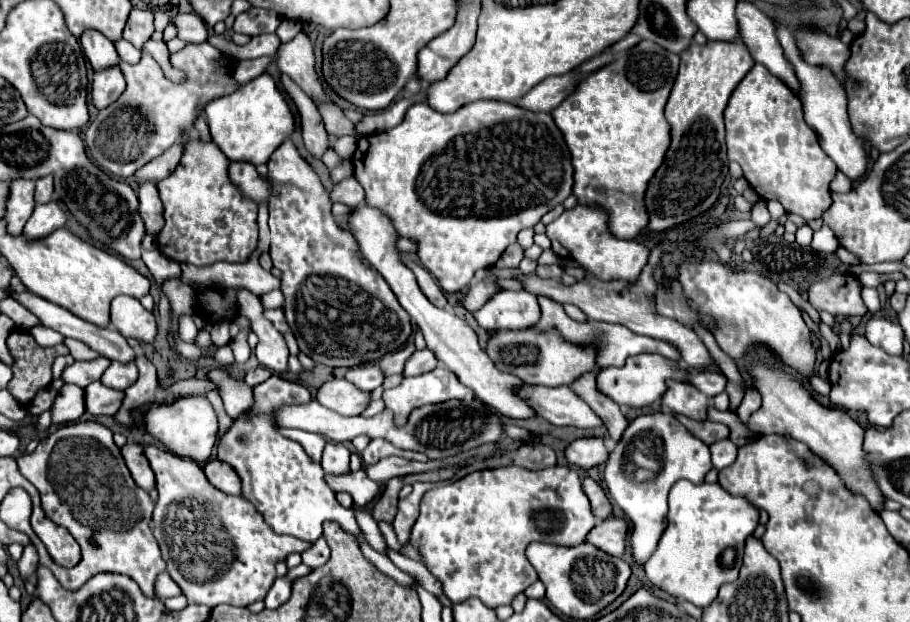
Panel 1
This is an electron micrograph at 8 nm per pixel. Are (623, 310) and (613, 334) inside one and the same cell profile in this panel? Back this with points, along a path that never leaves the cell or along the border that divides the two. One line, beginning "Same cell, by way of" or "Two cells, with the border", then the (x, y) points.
Two cells, with the border (586, 319), (623, 325), (638, 335), (669, 341), (672, 345), (675, 345), (675, 348), (679, 349), (683, 363)

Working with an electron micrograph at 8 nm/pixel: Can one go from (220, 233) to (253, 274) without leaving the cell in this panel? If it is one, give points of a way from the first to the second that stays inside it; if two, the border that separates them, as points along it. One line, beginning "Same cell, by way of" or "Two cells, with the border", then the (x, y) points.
Two cells, with the border (180, 264), (187, 263), (195, 265), (197, 268), (206, 268), (219, 262), (247, 263), (254, 254), (254, 251), (256, 251), (259, 236)

